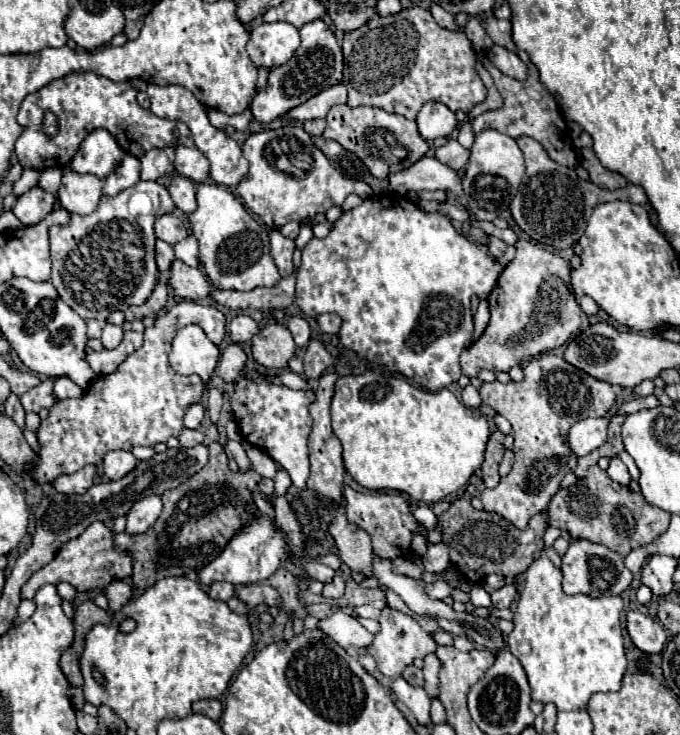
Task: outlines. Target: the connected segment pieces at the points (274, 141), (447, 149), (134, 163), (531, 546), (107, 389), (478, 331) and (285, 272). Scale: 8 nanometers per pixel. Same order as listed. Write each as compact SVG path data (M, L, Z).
M287 124L277 130L251 134L243 144L243 154L249 160L249 174L239 182L237 192L247 210L267 228L279 228L287 222L301 222L307 216L327 212L331 206L341 206L351 192L363 200L375 198L375 192L363 180L343 178L301 126Z
M451 140L447 142L445 146L437 148L435 150L435 158L443 164L447 164L449 168L453 170L461 170L467 166L467 160L469 160L469 150L463 148L457 140Z
M125 154L121 164L117 166L117 170L105 178L103 194L105 196L115 196L115 194L127 190L127 188L135 186L141 180L139 176L141 176L141 162L139 162L139 158L135 158L133 154Z
M459 498L451 502L445 514L439 516L439 526L443 534L443 544L449 548L451 566L455 566L455 570L465 580L479 582L493 572L503 578L515 578L523 574L531 566L531 562L535 562L543 552L547 512L533 516L525 526L525 530L519 530L499 514L487 510L475 510L469 500Z
M185 300L175 304L171 310L167 310L163 316L155 320L153 328L145 328L145 342L139 350L135 350L113 374L99 376L97 380L91 382L91 386L85 390L83 398L71 398L71 400L61 400L53 408L49 408L49 418L41 420L41 426L37 430L39 438L39 458L37 466L31 470L31 478L37 482L53 482L61 474L73 474L81 470L87 464L99 464L103 462L103 456L111 450L131 450L133 446L153 446L157 442L167 442L169 436L177 436L183 428L183 416L185 410L191 404L199 404L205 384L199 376L181 376L173 372L167 356L171 350L171 342L175 338L175 332L179 326L187 324L197 324L205 330L207 338L213 344L221 344L225 336L225 316L221 310L197 304L193 300Z
M481 300L479 308L475 312L475 336L473 336L473 340L477 340L483 334L487 322L489 322L489 304L485 300Z
M273 230L271 234L271 256L279 268L281 276L291 276L293 274L293 250L295 250L295 240L289 240L281 236L281 232Z

